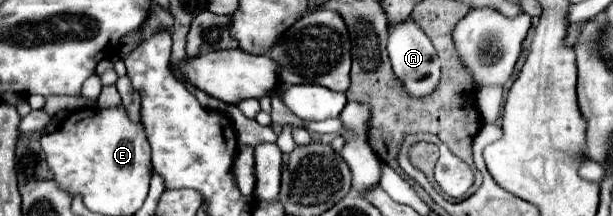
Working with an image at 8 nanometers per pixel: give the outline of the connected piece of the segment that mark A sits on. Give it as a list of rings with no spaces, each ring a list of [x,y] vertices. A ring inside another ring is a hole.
[[[413,19],[389,25],[387,51],[389,51],[389,59],[393,63],[395,75],[405,83],[409,93],[413,93],[415,97],[421,97],[421,95],[429,95],[429,91],[433,91],[433,87],[437,87],[437,83],[439,83],[437,51],[431,45],[429,37],[423,33],[423,29]]]

